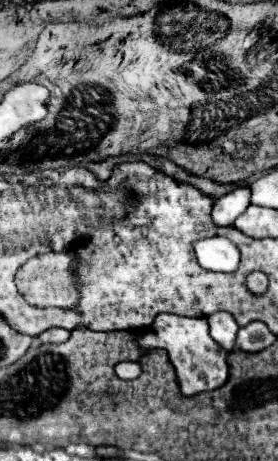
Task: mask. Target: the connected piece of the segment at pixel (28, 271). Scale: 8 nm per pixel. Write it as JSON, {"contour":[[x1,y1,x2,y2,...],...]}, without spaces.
{"contour":[[50,252,36,256,28,260,18,272,16,272,16,286,18,292,26,298,28,304,48,304,64,310,72,310,78,306,80,294,74,280,74,264,78,262,78,256,74,252]]}

